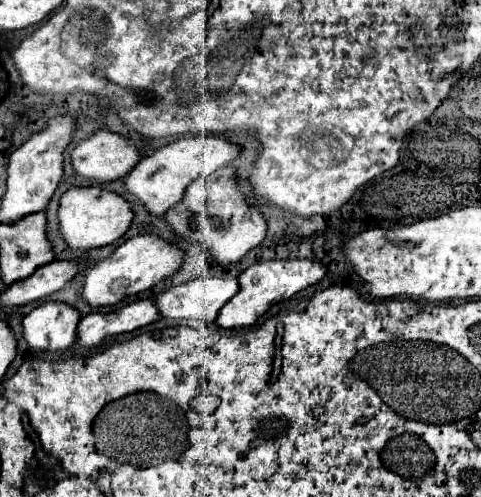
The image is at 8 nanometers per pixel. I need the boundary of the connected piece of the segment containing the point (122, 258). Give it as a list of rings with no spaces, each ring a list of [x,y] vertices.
[[[137,235],[117,247],[109,257],[97,261],[83,277],[81,299],[91,307],[109,307],[121,303],[125,297],[137,295],[145,289],[151,289],[155,283],[173,275],[183,263],[183,253],[175,245],[155,237],[155,235]]]

